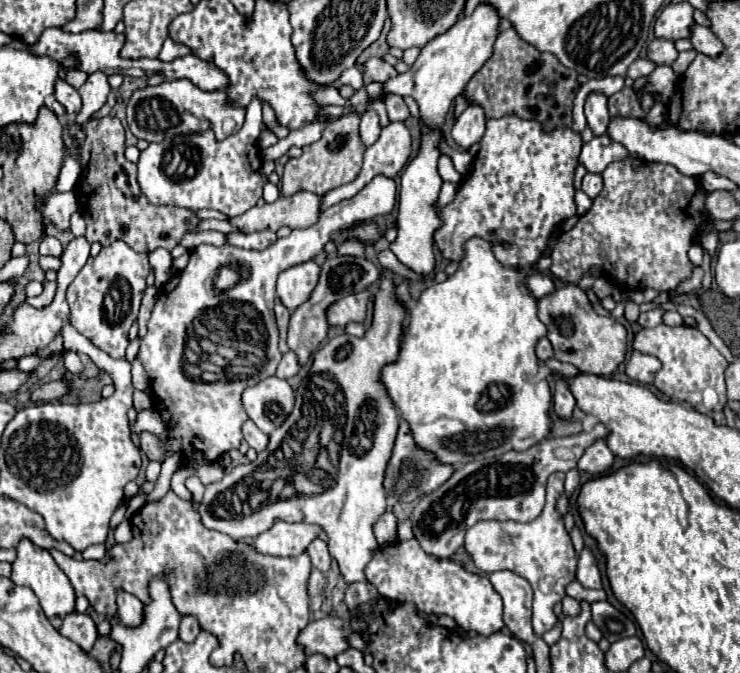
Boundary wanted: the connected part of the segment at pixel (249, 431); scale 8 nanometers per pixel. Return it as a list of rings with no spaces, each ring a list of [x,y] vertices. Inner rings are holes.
[[[247,420],[247,422],[243,424],[243,436],[245,436],[245,440],[249,442],[249,446],[255,448],[257,452],[265,450],[267,444],[269,444],[269,436],[263,434],[251,420]]]

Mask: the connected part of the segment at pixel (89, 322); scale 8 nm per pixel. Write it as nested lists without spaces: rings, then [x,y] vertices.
[[[115,240],[113,244],[103,246],[95,258],[91,256],[87,260],[87,264],[67,288],[69,322],[111,358],[123,358],[129,344],[127,332],[137,318],[147,274],[147,254],[135,252],[123,240]]]

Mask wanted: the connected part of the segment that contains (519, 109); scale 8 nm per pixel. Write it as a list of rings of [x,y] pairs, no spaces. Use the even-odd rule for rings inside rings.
[[[509,28],[499,34],[493,56],[469,80],[463,96],[471,104],[479,104],[485,118],[515,114],[525,120],[535,120],[545,132],[551,132],[555,128],[571,126],[571,108],[577,90],[579,82],[575,70],[559,64],[559,60],[549,52],[539,52],[533,44],[521,40],[515,28]]]

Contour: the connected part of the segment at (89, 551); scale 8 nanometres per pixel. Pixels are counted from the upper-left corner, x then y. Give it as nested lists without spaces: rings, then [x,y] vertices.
[[[93,544],[93,546],[89,546],[89,548],[83,550],[83,558],[87,558],[87,560],[89,560],[89,558],[91,558],[91,560],[103,560],[105,554],[107,554],[105,544]]]

